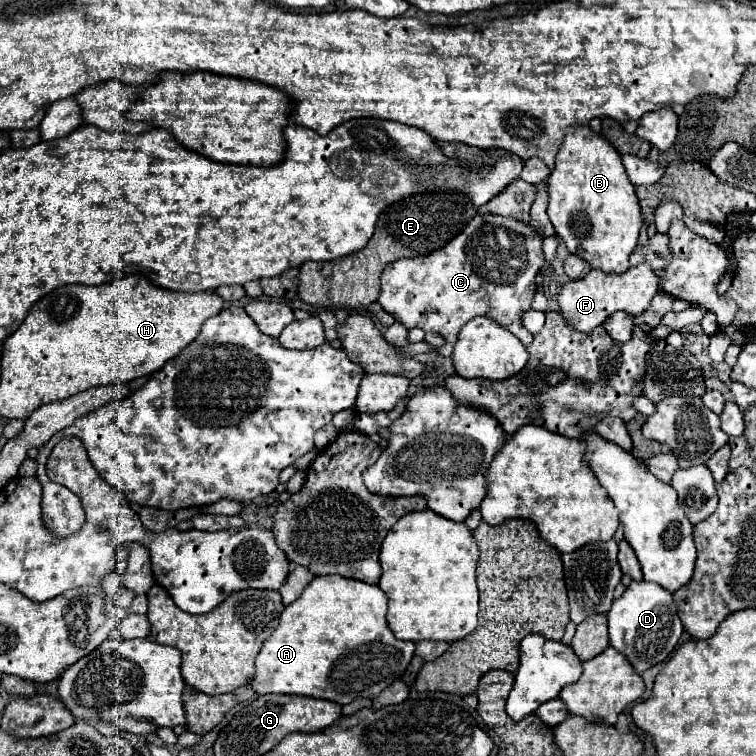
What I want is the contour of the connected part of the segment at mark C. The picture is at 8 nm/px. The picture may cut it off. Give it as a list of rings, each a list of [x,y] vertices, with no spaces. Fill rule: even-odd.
[[[474,215],[470,223],[464,227],[462,233],[458,233],[450,243],[440,247],[438,251],[430,255],[420,257],[402,257],[382,271],[382,291],[378,297],[378,303],[386,313],[394,317],[394,321],[402,323],[404,327],[420,327],[424,333],[438,333],[444,337],[444,345],[436,349],[438,355],[450,357],[452,347],[458,339],[458,331],[464,323],[474,319],[476,315],[494,319],[498,325],[508,329],[512,335],[516,335],[524,345],[532,343],[530,331],[522,327],[522,315],[526,309],[530,309],[532,297],[536,293],[536,275],[546,263],[544,251],[542,251],[542,237],[528,225],[512,217],[500,217],[500,215]]]

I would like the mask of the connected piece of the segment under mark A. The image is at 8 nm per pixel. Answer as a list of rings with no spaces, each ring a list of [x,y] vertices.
[[[340,575],[316,577],[304,595],[284,609],[280,625],[274,635],[262,645],[256,659],[256,675],[250,685],[256,693],[284,693],[284,695],[304,695],[314,699],[326,699],[346,705],[358,697],[376,697],[386,687],[406,671],[412,655],[414,643],[406,643],[394,637],[386,621],[388,597],[378,585],[368,585],[364,581],[346,579]]]

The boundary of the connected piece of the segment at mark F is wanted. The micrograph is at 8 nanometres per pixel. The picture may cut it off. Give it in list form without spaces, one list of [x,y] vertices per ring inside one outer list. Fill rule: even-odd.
[[[638,265],[620,275],[592,269],[586,277],[582,277],[578,281],[568,281],[556,299],[558,299],[560,311],[562,311],[562,317],[566,319],[566,323],[570,323],[570,327],[576,327],[578,331],[586,333],[586,331],[592,331],[594,327],[602,325],[602,319],[606,319],[614,311],[642,315],[650,307],[650,301],[656,293],[658,293],[658,275],[650,267]]]

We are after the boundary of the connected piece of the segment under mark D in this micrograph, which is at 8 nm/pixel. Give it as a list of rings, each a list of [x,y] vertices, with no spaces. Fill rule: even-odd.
[[[632,581],[626,587],[624,595],[616,599],[608,611],[608,631],[610,645],[624,653],[638,673],[644,673],[646,669],[664,663],[674,653],[682,635],[682,621],[678,617],[670,591],[658,583]]]

